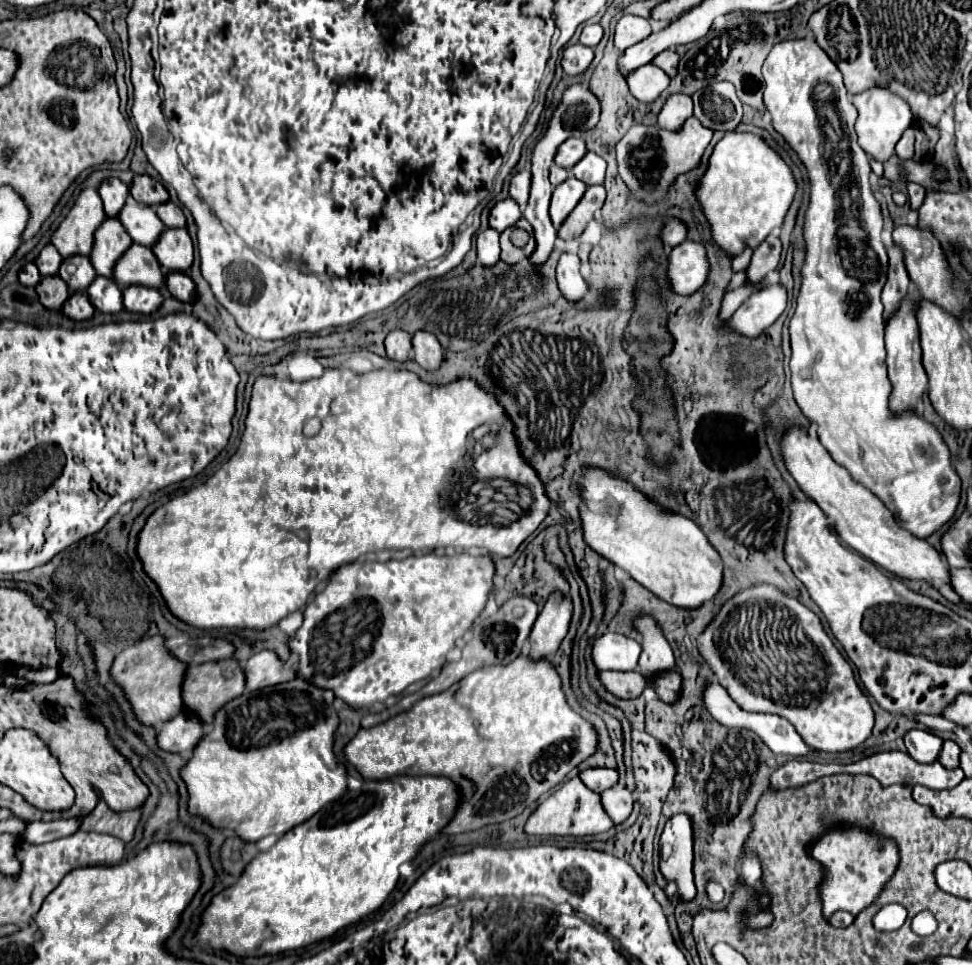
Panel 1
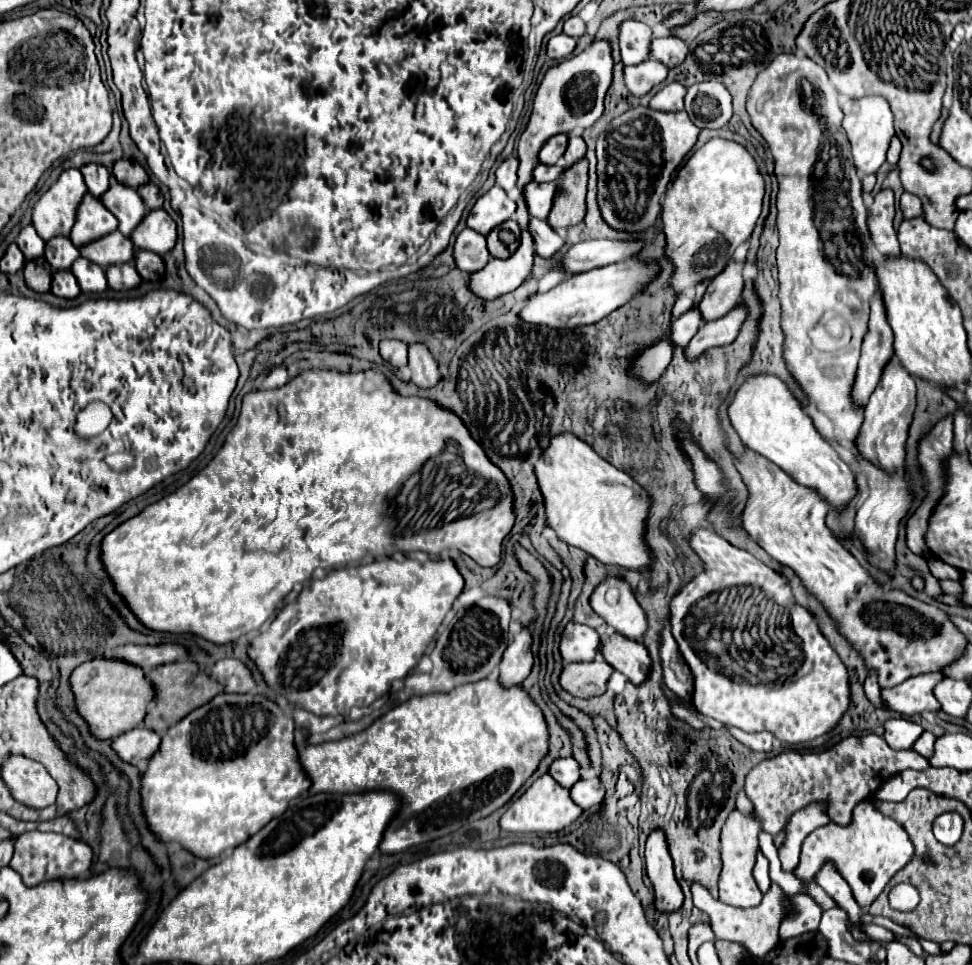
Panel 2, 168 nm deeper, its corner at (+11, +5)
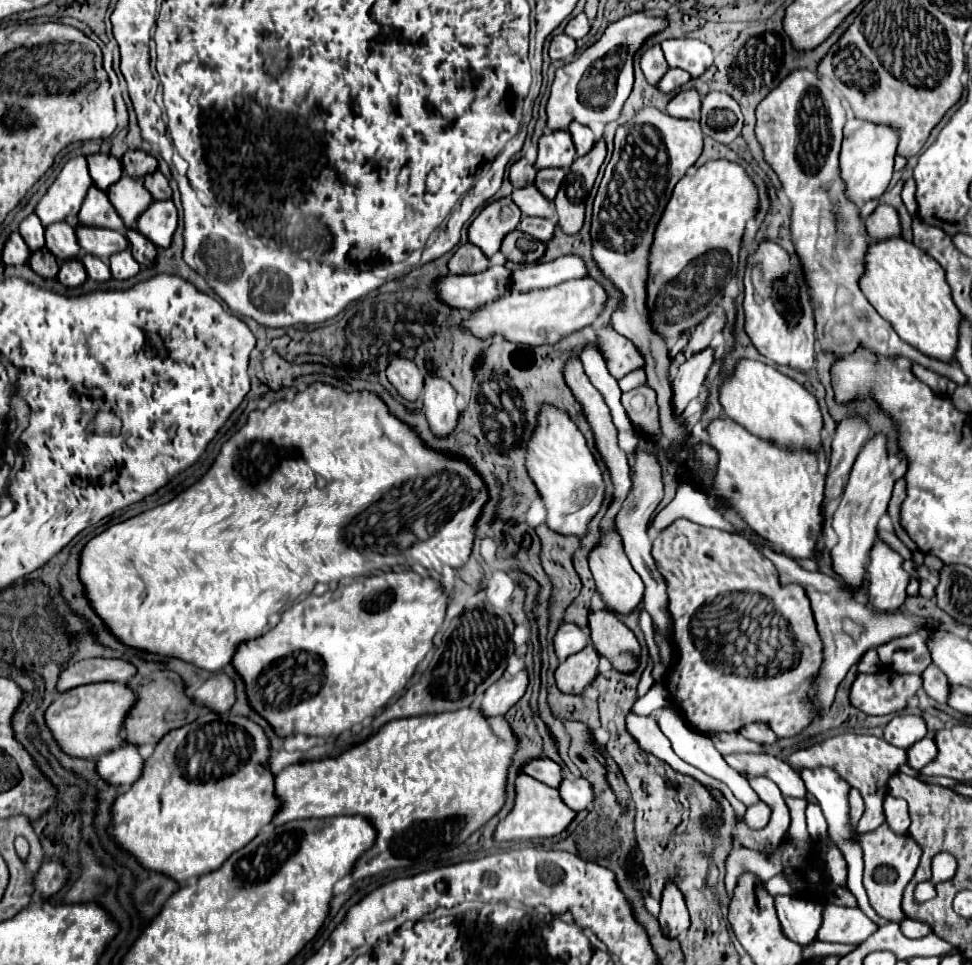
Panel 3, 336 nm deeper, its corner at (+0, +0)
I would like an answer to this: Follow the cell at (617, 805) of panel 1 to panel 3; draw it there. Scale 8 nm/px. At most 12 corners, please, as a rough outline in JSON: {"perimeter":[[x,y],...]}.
{"perimeter":[[567,772],[559,786],[561,798],[575,812],[587,810],[593,786]]}

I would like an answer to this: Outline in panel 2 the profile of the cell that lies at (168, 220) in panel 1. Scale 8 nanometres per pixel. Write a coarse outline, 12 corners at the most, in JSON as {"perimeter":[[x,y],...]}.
{"perimeter":[[154,183],[140,185],[138,193],[148,209],[162,207],[162,193]]}

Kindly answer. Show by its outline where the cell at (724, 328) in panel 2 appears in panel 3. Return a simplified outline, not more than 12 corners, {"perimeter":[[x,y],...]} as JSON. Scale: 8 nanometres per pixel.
{"perimeter":[[715,348],[691,354],[677,368],[675,412],[697,398]]}

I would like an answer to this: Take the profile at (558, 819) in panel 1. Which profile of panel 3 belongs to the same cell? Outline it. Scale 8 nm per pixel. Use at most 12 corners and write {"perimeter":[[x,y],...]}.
{"perimeter":[[527,774],[517,778],[515,808],[495,838],[561,834],[577,812],[559,790]]}

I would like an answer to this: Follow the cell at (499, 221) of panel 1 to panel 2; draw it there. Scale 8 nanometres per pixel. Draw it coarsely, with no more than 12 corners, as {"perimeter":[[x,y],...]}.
{"perimeter":[[494,185],[472,207],[466,225],[488,235],[516,213]]}

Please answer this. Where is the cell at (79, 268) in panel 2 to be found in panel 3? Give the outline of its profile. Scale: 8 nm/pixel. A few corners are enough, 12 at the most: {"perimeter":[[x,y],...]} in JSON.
{"perimeter":[[83,254],[81,262],[91,280],[111,280],[111,270],[103,260]]}

